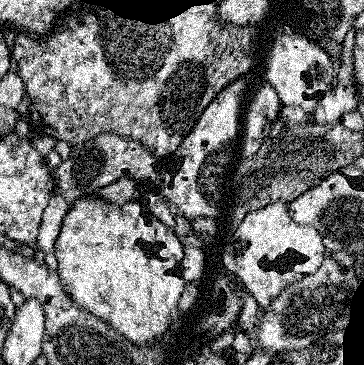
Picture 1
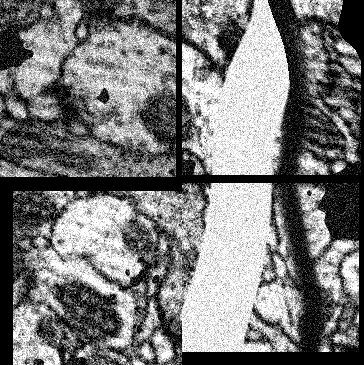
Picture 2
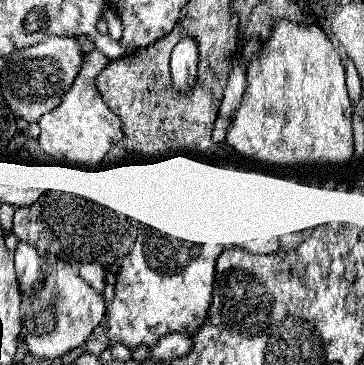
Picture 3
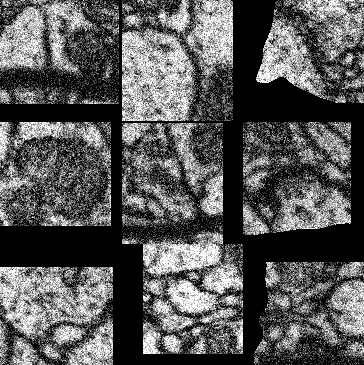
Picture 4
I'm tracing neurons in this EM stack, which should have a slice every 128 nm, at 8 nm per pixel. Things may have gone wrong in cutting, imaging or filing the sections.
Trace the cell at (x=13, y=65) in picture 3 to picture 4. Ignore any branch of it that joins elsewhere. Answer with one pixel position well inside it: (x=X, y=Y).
(x=83, y=60)

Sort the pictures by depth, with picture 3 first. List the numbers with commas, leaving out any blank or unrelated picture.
3, 1, 2, 4

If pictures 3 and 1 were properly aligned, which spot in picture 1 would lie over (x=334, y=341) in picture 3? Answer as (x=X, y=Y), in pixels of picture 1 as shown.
(x=83, y=43)

